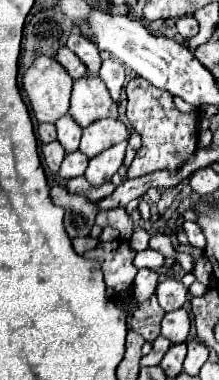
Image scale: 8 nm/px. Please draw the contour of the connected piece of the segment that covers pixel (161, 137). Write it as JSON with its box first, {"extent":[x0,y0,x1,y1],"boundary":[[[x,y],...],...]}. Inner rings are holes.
{"extent":[126,78,200,178],"boundary":[[[134,78],[126,86],[128,94],[128,122],[130,126],[142,136],[142,146],[134,158],[134,162],[128,168],[128,178],[138,178],[156,170],[180,170],[180,166],[192,158],[196,152],[196,142],[198,142],[198,120],[200,112],[180,112],[174,102],[172,94],[152,86],[144,78]]]}

